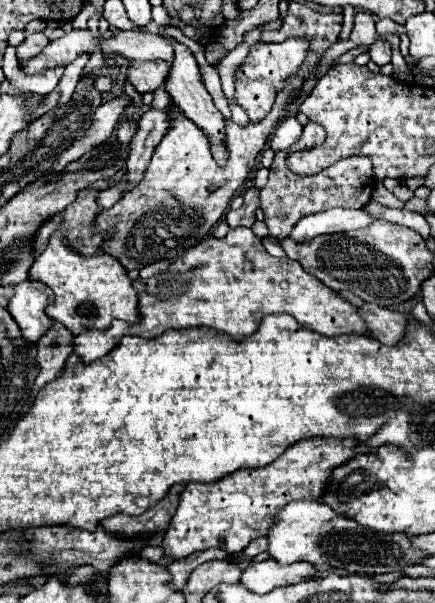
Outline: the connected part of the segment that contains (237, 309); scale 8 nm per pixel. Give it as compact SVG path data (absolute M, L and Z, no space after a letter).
M238 227L238 229L230 229L224 239L206 237L196 247L188 249L188 253L184 253L180 259L176 259L168 271L164 271L156 277L150 277L150 279L140 279L140 287L138 287L140 321L132 323L132 325L122 323L122 321L114 321L104 331L88 329L88 331L76 335L74 337L74 355L78 355L82 363L92 363L92 361L98 361L104 355L108 355L108 351L112 351L124 335L140 335L140 337L152 339L152 337L162 335L168 329L208 327L208 329L214 329L218 333L230 335L234 339L244 339L244 337L252 335L252 331L256 331L256 327L260 325L262 317L270 315L270 313L288 313L302 327L308 327L308 329L322 333L322 335L368 333L368 327L360 319L354 305L350 305L346 299L342 299L336 291L324 287L324 283L320 283L316 277L306 273L298 261L288 259L288 257L282 257L282 259L272 257L264 249L262 239L256 237L252 233L252 229Z

